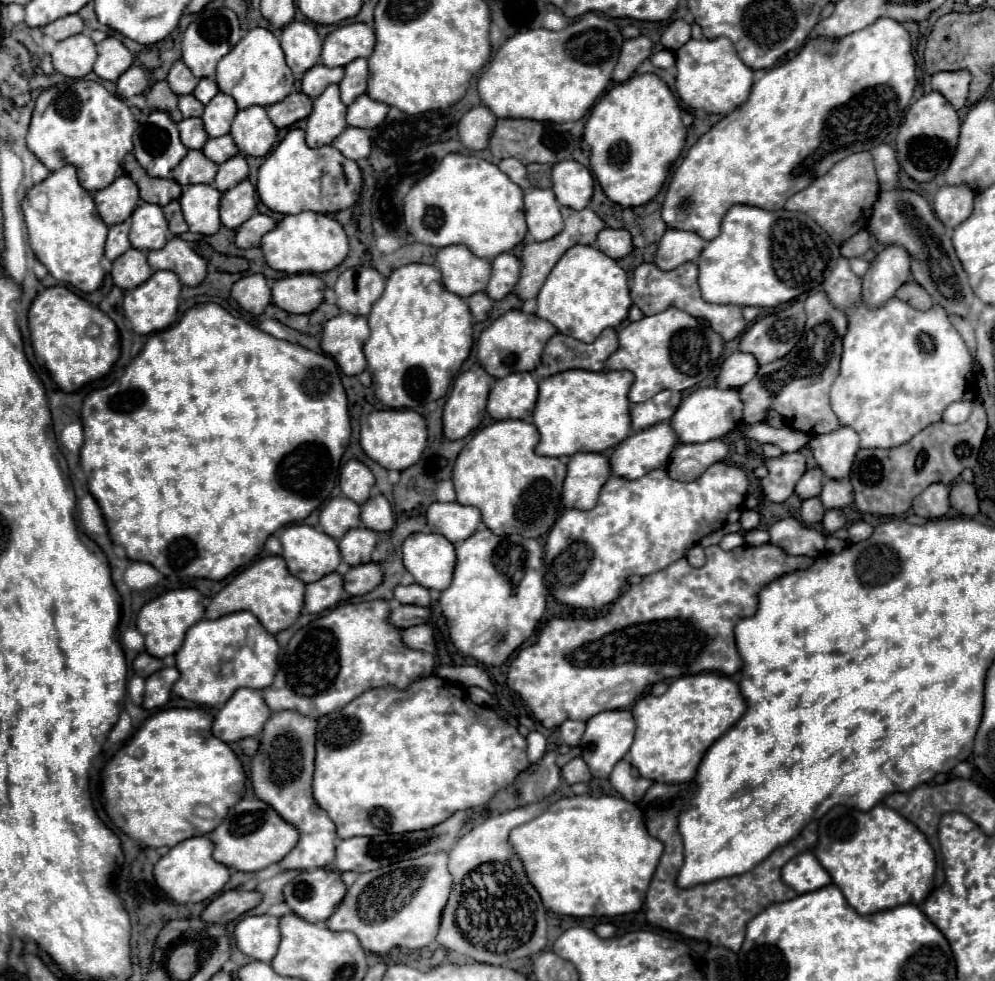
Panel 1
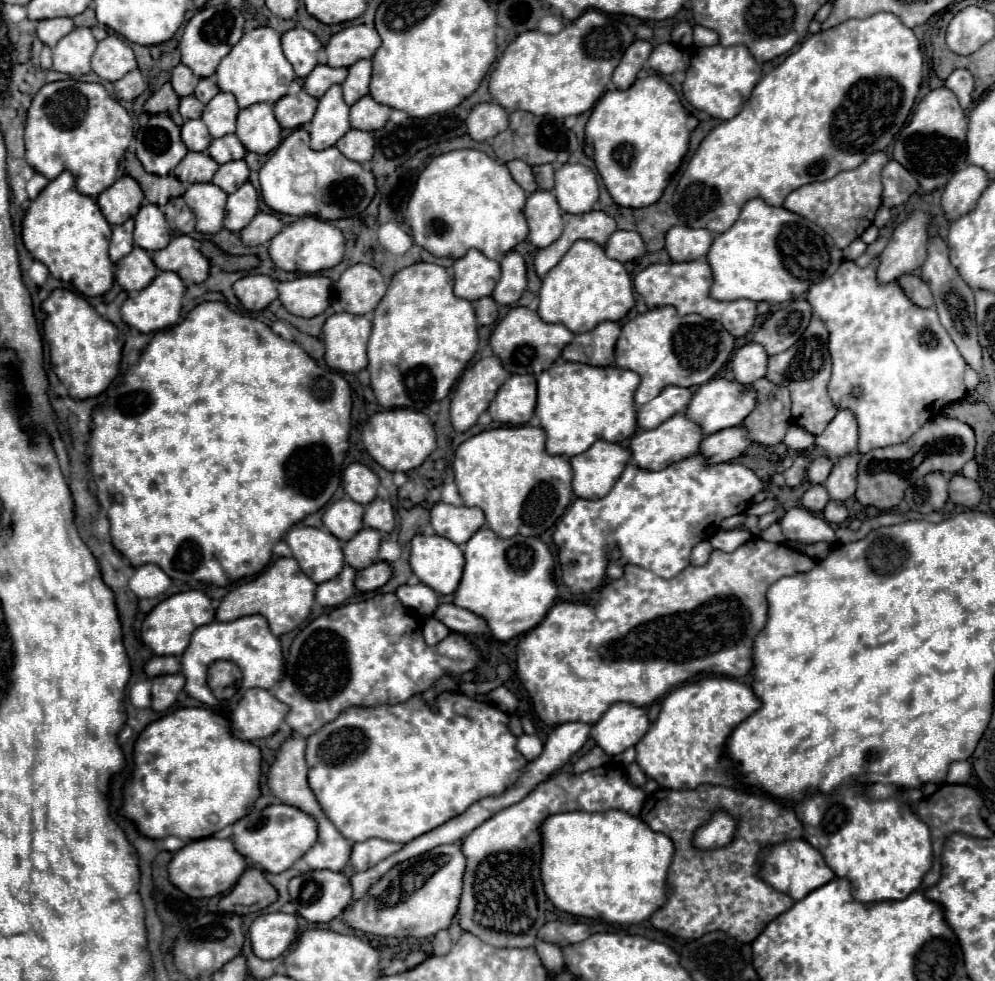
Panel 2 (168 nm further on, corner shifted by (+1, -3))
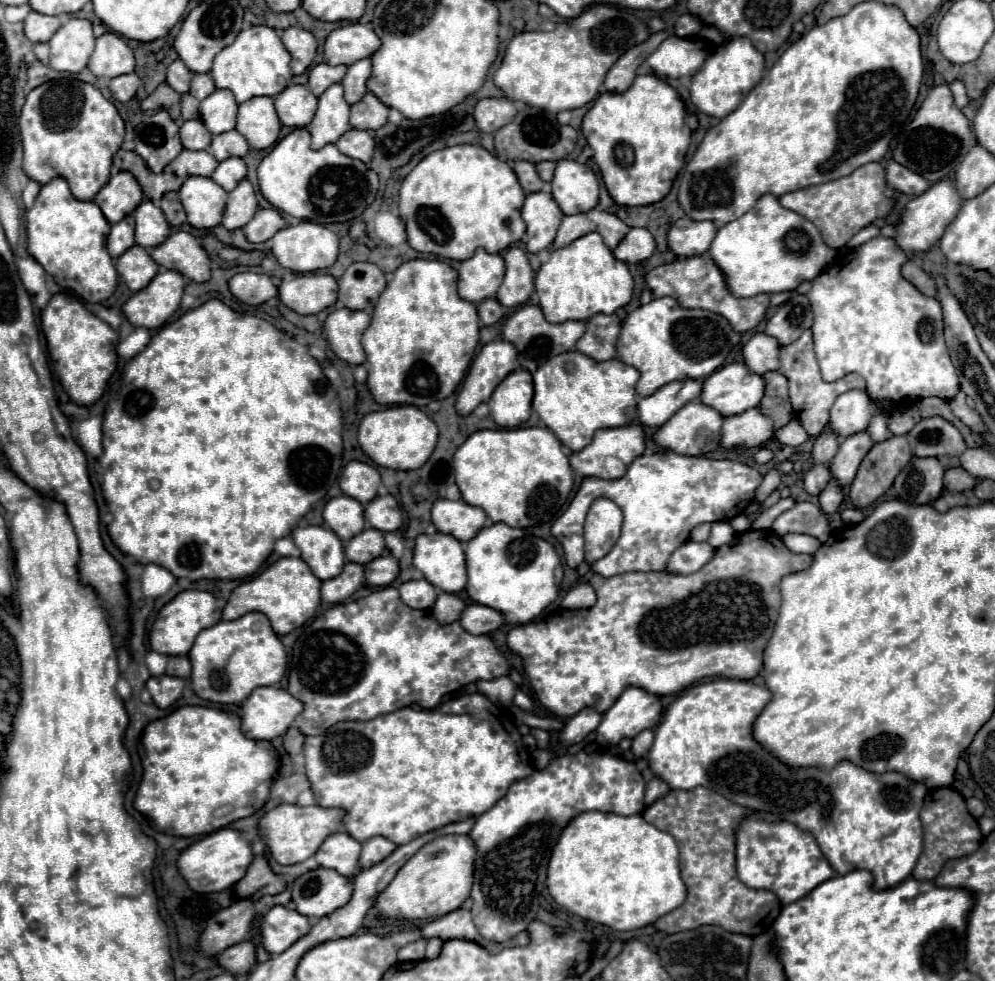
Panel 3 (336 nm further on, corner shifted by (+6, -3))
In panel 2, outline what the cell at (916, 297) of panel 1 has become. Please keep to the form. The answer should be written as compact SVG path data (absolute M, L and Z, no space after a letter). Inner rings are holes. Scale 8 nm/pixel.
M902 276L898 278L898 286L904 290L904 294L920 308L932 308L934 306L934 300L932 300L932 294L930 294L930 288L918 278L918 276Z

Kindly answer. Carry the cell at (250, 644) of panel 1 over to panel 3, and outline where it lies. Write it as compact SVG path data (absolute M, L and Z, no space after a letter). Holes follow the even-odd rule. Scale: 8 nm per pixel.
M249 612L237 620L221 620L219 624L205 628L195 638L195 644L189 652L193 674L191 674L191 686L203 700L217 702L217 704L241 704L249 698L249 694L255 688L271 686L281 682L287 668L287 654L279 640L279 636L273 632L271 622L261 612ZM213 674L221 674L227 682L225 690L217 690L211 682Z

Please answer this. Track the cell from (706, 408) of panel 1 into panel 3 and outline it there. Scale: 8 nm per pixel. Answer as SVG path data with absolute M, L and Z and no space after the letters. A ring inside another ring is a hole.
M733 362L703 380L701 402L727 418L759 406L763 392L765 376L749 372L743 362Z

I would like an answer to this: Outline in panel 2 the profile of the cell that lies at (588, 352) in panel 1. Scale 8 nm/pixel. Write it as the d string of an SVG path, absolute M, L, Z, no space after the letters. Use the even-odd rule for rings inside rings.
M602 322L592 332L574 336L574 340L562 348L560 358L588 366L612 366L618 334L620 326L616 322Z

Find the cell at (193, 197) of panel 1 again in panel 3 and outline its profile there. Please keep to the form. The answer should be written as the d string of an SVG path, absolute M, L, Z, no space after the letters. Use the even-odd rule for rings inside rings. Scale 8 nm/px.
M187 178L179 190L179 198L193 228L215 228L221 222L227 192L211 178Z

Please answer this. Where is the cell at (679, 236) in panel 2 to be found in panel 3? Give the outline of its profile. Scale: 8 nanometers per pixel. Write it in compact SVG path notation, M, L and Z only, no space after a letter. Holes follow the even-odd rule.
M681 218L677 220L669 234L669 248L677 256L699 256L709 250L713 238L717 234L717 226L709 220L691 220L691 218Z

